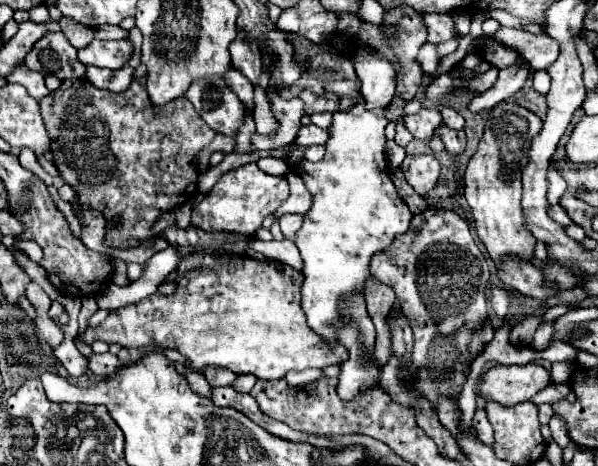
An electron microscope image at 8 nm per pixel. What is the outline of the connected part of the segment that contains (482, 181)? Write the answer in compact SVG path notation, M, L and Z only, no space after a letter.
M519 104L495 106L487 118L479 148L467 164L465 198L473 212L477 234L495 262L499 262L499 258L509 252L521 256L523 260L529 260L535 252L535 238L523 230L521 170L527 164L531 138L539 134L541 124L543 122L537 114Z

